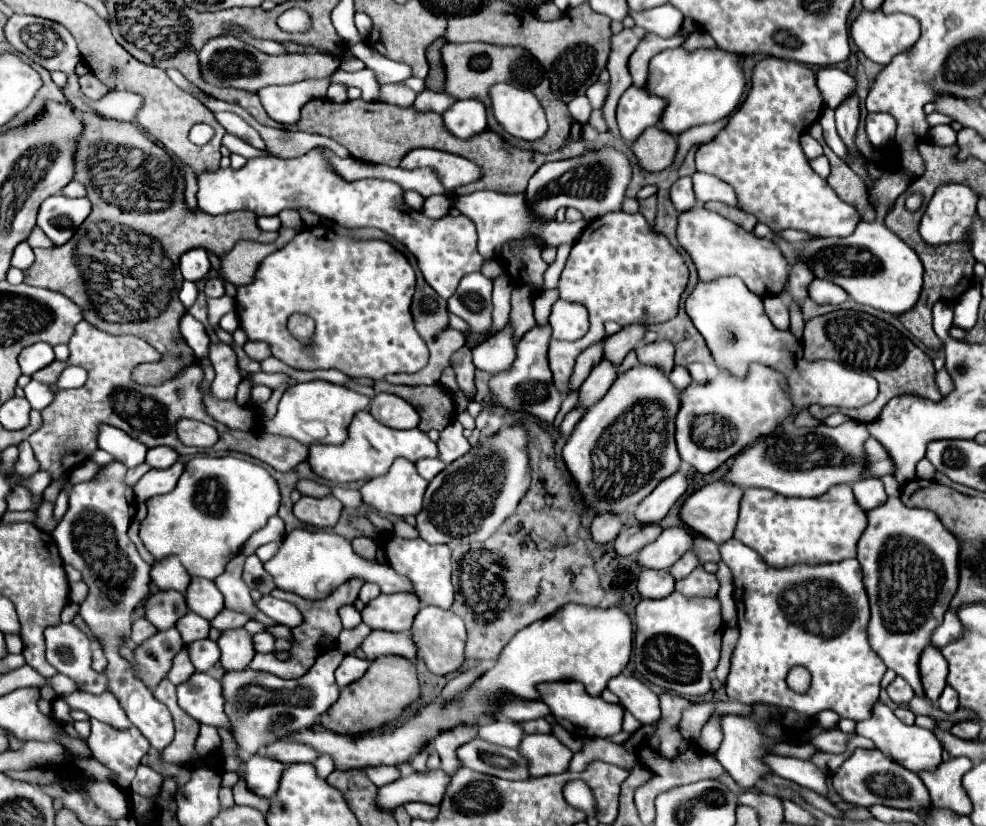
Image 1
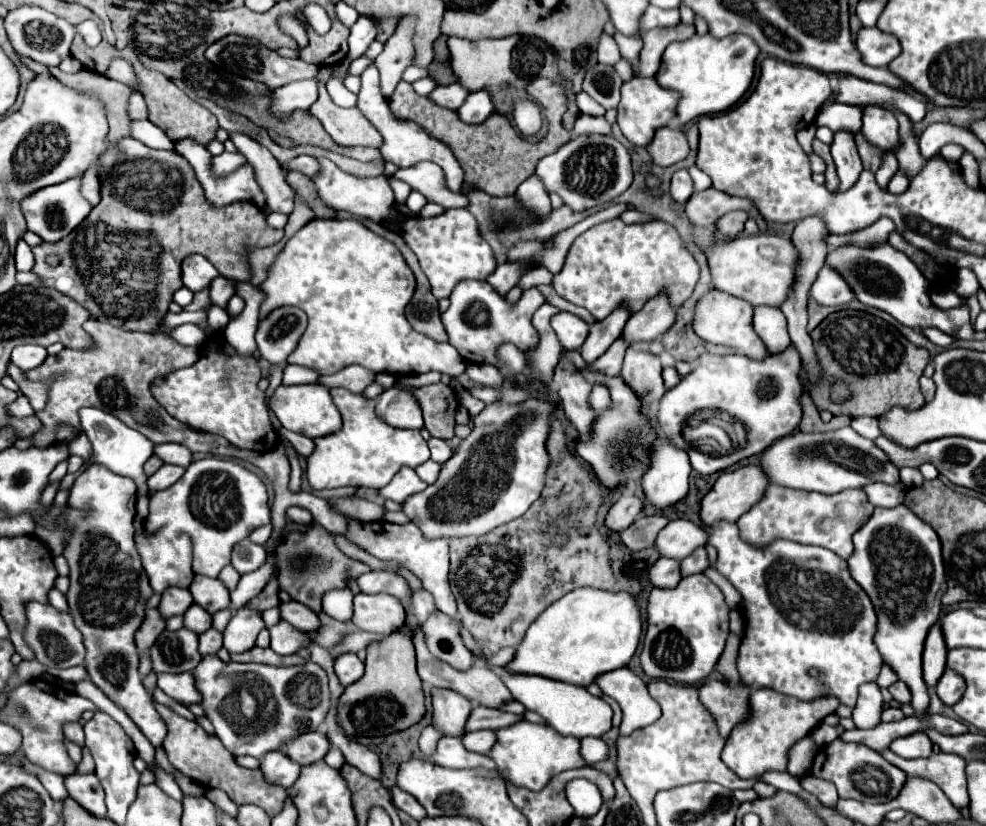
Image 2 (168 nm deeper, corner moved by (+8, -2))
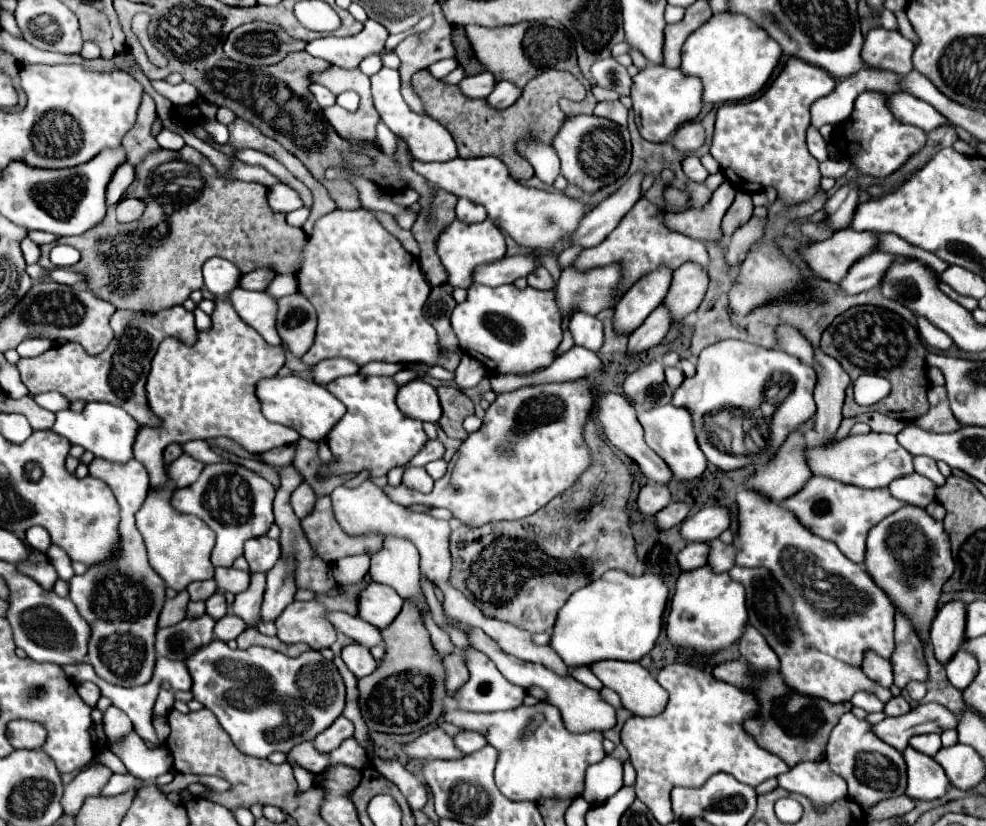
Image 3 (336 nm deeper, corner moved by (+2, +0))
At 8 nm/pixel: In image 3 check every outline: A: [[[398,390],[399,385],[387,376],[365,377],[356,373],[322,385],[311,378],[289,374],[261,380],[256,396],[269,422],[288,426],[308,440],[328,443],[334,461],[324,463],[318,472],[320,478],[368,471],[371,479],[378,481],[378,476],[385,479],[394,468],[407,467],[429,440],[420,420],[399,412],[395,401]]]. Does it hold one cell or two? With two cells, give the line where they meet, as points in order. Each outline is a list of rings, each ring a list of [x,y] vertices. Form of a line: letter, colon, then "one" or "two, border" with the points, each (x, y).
A: two, border (325, 384), (325, 387), (345, 407), (345, 412), (329, 430), (325, 439)

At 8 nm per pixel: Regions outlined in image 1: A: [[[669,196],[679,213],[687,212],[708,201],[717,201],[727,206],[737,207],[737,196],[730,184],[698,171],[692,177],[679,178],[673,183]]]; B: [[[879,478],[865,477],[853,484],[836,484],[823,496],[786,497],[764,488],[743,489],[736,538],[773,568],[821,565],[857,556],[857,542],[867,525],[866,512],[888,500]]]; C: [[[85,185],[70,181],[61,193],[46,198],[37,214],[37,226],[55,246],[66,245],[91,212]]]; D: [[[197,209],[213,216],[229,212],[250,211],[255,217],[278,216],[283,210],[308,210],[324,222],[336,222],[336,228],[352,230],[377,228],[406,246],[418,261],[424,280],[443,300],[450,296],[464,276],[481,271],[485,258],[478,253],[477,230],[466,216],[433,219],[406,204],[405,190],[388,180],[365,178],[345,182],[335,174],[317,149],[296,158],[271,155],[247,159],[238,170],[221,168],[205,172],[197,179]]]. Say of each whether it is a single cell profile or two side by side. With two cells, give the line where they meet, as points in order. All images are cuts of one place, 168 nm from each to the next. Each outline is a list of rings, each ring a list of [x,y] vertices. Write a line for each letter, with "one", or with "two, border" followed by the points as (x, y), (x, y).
A: two, border (691, 177), (694, 195), (700, 204)
B: two, border (851, 485), (853, 498), (857, 505), (865, 512)
C: two, border (61, 192), (64, 196), (85, 197)
D: one

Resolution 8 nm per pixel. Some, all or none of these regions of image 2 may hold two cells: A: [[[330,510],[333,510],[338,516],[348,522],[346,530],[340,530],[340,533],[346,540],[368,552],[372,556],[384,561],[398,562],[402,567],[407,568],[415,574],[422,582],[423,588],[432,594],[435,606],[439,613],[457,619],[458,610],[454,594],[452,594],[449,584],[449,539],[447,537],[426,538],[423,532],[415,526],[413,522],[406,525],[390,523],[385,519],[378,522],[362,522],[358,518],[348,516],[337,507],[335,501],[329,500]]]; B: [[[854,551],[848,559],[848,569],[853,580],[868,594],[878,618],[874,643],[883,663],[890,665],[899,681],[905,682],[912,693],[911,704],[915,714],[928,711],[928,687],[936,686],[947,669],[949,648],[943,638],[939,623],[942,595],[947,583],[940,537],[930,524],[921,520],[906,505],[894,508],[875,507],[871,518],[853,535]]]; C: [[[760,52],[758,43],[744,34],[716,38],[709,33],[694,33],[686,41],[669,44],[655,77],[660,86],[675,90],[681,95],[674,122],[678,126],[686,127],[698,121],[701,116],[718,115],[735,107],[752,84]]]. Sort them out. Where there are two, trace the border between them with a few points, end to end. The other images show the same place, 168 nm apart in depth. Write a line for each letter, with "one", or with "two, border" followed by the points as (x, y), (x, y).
A: one
B: two, border (938, 621), (927, 632), (922, 650), (922, 677), (929, 686)
C: one

